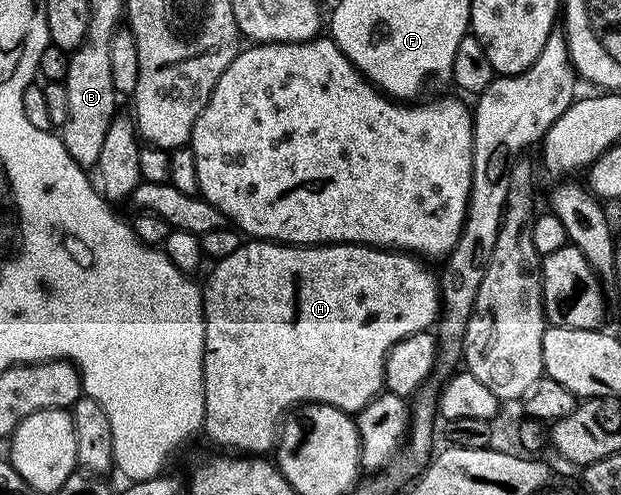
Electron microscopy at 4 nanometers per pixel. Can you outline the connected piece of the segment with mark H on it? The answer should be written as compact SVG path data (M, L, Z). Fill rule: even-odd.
M250 239L248 242L242 242L239 250L235 254L227 254L227 258L216 261L212 265L213 269L209 272L205 284L203 280L203 291L201 294L201 305L205 311L205 353L203 354L203 398L205 399L205 423L203 425L204 435L209 435L209 440L213 444L218 444L218 449L228 450L233 454L269 454L277 447L281 425L290 410L296 410L303 404L330 404L339 410L356 414L361 412L365 407L374 400L379 393L385 388L385 359L388 352L401 339L407 339L409 335L428 332L438 323L439 313L443 305L439 295L439 280L436 275L433 276L421 264L422 261L416 255L406 254L400 250L386 250L383 248L370 248L368 244L318 244L316 246L298 246L295 244L278 244L272 240Z

